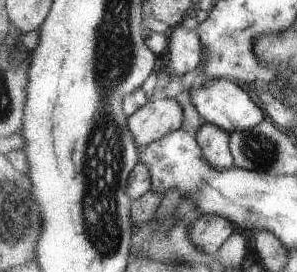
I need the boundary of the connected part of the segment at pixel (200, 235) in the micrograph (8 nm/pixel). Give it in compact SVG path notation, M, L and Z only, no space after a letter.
M205 214L191 226L191 240L199 250L217 255L233 232L235 232L235 224L229 222L227 218L217 214Z

